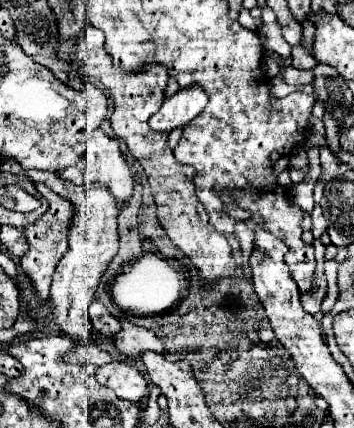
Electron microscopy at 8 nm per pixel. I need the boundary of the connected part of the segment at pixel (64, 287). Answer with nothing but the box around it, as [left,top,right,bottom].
[22,171,120,367]

